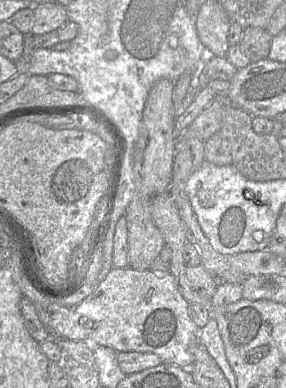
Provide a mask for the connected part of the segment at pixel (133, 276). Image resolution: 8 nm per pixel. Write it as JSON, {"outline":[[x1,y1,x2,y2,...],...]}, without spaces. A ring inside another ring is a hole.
{"outline":[[113,267,95,291,74,308,81,324,92,328,88,341,93,346,105,346,116,352,149,352,158,355,164,362,189,369,194,362,190,346,199,340,199,328,189,315,189,303,174,286,170,273,138,271,130,267]]}

